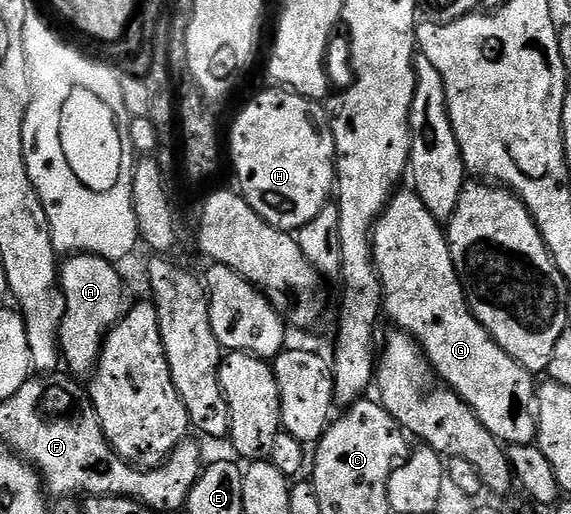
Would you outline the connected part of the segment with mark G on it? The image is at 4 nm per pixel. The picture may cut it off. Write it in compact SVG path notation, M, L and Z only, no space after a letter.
M413 190L396 191L387 208L375 223L373 243L375 265L383 283L383 312L395 323L394 327L406 330L419 341L419 347L431 361L438 379L460 396L477 414L477 418L504 445L535 444L537 440L537 384L532 373L523 368L495 339L479 325L479 319L471 312L463 283L453 266L451 247L447 244L444 225L421 202Z

